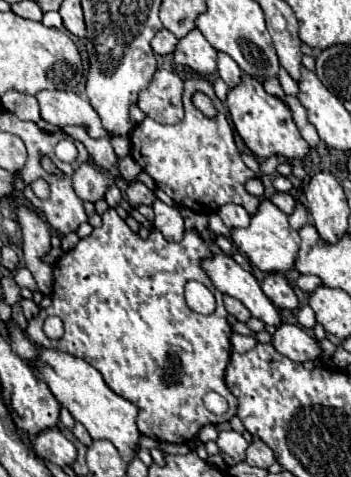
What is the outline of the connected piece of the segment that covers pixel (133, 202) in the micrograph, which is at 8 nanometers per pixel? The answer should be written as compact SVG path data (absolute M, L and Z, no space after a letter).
M136 182L136 184L130 184L128 190L126 190L126 196L128 196L128 202L132 208L140 206L140 204L146 204L146 206L152 206L154 202L154 192L148 190L142 182Z

